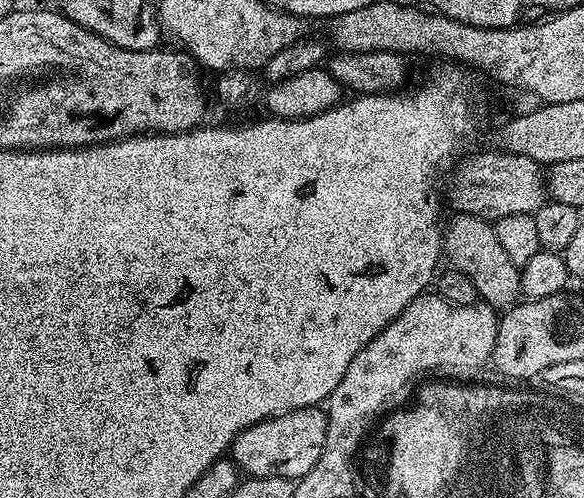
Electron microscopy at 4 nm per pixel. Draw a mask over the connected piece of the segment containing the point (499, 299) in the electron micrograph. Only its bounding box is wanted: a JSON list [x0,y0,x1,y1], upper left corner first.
[443,214,521,310]

